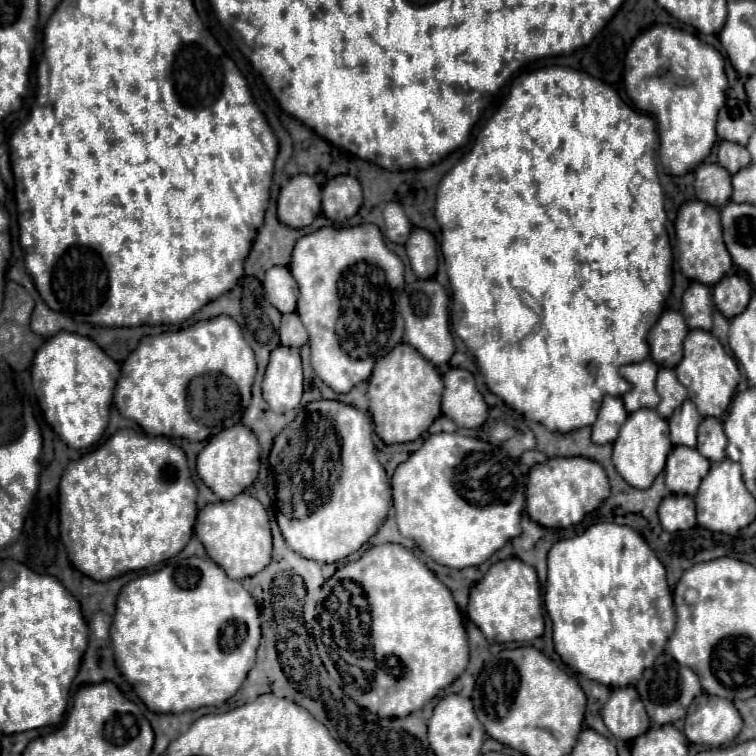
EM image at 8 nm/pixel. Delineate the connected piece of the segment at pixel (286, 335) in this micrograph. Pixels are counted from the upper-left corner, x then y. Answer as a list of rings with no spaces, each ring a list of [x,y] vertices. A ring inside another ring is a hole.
[[[290,312],[290,314],[282,316],[280,342],[282,342],[282,346],[296,346],[296,348],[300,348],[308,342],[308,332],[306,332],[306,328],[300,322],[296,312]]]

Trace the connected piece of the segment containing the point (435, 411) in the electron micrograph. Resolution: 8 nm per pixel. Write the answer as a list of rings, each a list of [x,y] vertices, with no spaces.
[[[402,342],[374,366],[368,380],[368,400],[368,412],[374,420],[374,430],[378,436],[386,444],[410,442],[426,432],[428,426],[440,416],[442,378],[438,370],[418,354],[416,348]]]

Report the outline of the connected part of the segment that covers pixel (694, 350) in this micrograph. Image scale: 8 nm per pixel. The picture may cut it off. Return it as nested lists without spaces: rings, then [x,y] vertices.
[[[690,330],[684,340],[684,356],[676,366],[678,380],[688,388],[692,402],[696,404],[700,416],[714,416],[722,418],[728,410],[734,390],[740,382],[740,372],[736,360],[722,348],[718,338],[712,332],[698,332]]]

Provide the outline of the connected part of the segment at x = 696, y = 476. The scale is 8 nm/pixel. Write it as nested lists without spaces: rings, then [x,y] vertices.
[[[674,446],[664,468],[666,488],[672,494],[694,496],[702,478],[708,474],[710,462],[696,448]]]

